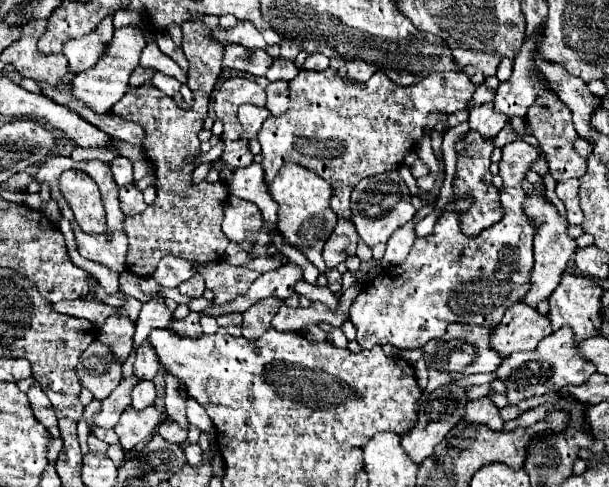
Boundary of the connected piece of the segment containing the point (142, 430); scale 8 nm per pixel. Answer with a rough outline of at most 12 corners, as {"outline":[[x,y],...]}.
{"outline":[[128,406],[114,432],[130,450],[154,436],[166,412]]}

